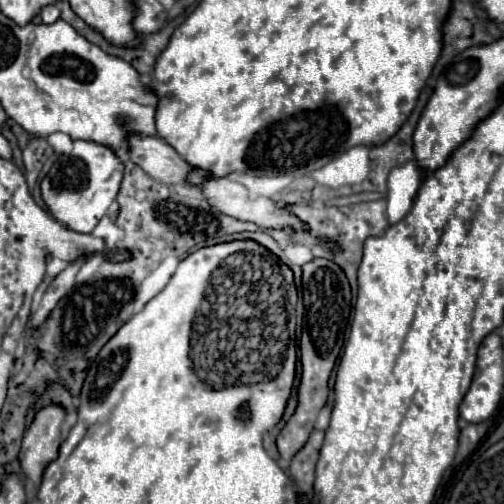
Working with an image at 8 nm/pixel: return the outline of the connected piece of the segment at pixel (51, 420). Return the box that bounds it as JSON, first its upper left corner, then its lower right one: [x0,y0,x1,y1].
[20,406,64,490]

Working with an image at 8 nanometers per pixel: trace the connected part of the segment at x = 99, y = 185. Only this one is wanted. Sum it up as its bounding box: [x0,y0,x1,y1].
[42,140,124,234]

